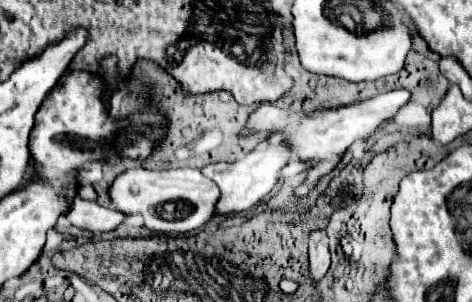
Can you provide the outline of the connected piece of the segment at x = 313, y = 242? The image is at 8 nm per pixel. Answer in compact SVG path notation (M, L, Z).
M312 231L310 233L310 269L308 269L308 277L312 283L318 283L324 273L330 267L330 253L328 253L328 237L326 231Z

